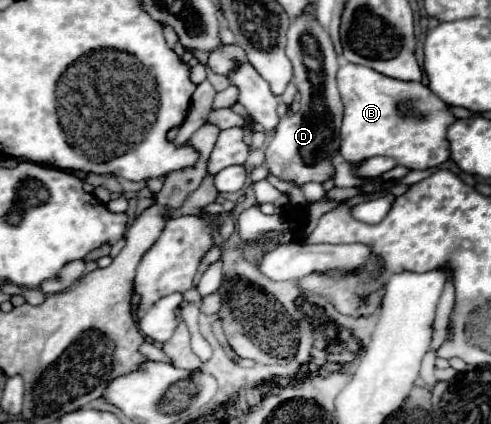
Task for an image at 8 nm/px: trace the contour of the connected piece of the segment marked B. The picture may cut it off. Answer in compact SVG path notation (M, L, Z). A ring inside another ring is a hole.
M344 63L338 69L338 89L340 89L340 97L344 101L340 153L348 163L358 163L366 157L384 155L384 157L396 159L398 165L404 165L408 169L430 169L430 167L438 167L450 159L450 143L446 139L446 131L456 121L456 117L452 115L450 105L444 103L438 95L434 95L424 83L406 83L406 81L386 77L364 65ZM402 101L412 101L412 105L414 105L414 109L408 115L404 115L400 111Z

